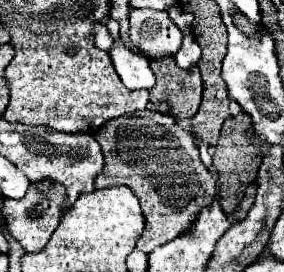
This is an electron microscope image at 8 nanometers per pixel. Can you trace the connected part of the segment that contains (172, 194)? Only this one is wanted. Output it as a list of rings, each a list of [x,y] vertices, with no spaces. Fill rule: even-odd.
[[[134,111],[104,123],[94,139],[102,147],[104,169],[94,179],[96,189],[126,185],[140,199],[146,229],[136,243],[136,249],[152,253],[156,247],[188,231],[198,211],[214,201],[216,179],[200,161],[194,137],[176,125],[170,115],[154,111]]]

